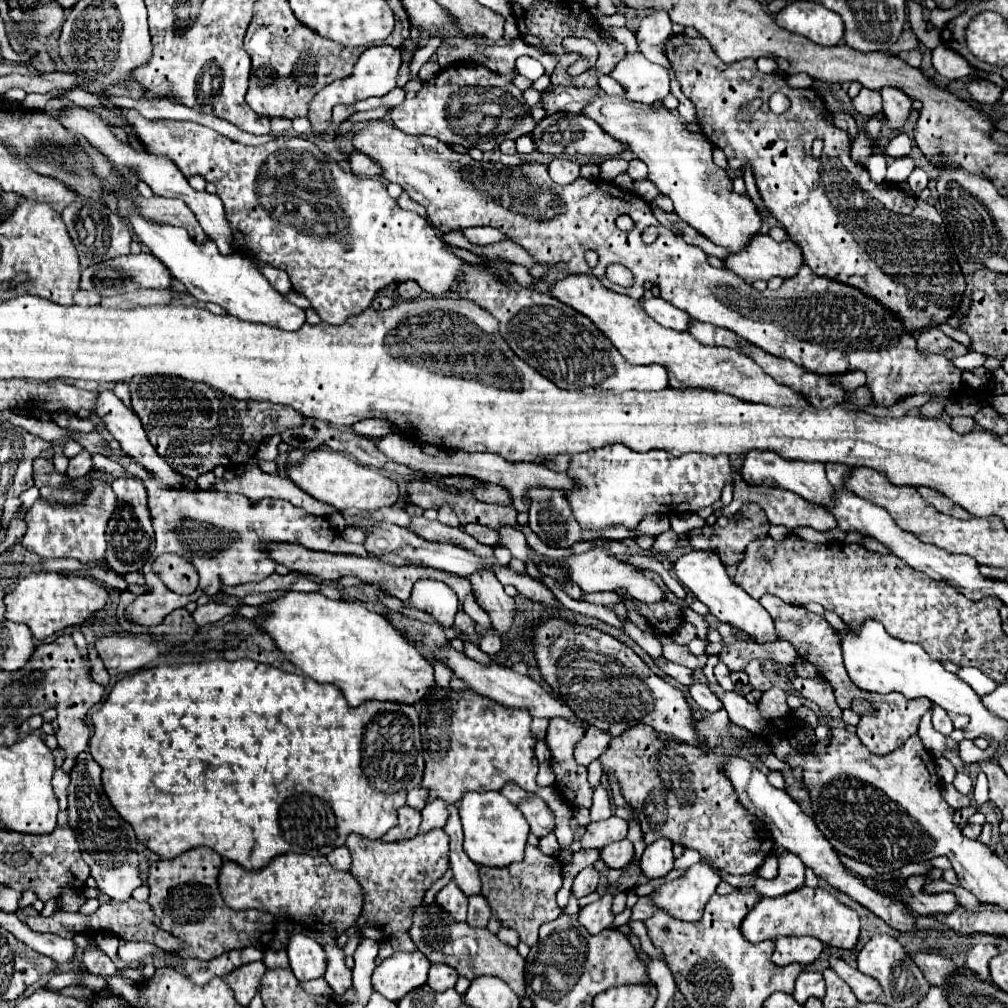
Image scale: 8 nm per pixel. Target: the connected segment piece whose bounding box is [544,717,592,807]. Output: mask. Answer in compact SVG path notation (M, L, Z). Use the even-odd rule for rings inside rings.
M554 717L548 725L546 745L552 751L552 769L556 773L556 785L562 797L576 807L592 805L592 787L586 779L586 767L576 765L572 751L574 745L586 733L584 725L576 725L568 719Z

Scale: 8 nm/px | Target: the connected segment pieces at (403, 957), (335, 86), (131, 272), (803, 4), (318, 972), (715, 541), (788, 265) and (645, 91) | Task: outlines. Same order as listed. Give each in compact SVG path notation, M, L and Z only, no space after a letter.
M396 951L384 959L372 975L372 987L390 1001L398 1001L408 991L420 987L428 979L430 961L420 951Z
M370 47L366 49L358 63L354 65L354 73L350 77L332 81L330 85L326 85L318 97L314 97L314 103L310 103L310 113L308 119L312 123L312 131L320 133L324 129L330 127L330 119L332 119L332 107L338 103L358 103L368 97L382 97L388 91L392 91L396 87L398 81L398 69L400 69L400 49L396 47Z
M130 253L130 255L114 257L114 259L108 259L108 261L102 261L102 263L96 263L96 265L82 269L80 287L96 291L104 297L134 291L138 287L152 287L152 289L162 287L164 289L164 287L170 287L170 271L152 253L138 253L138 255Z
M792 1L778 15L776 23L818 45L836 45L842 41L842 17L818 1Z
M294 935L288 941L288 957L292 973L298 981L310 981L322 977L326 971L324 949L306 935Z
M746 505L740 511L738 519L718 517L710 527L702 527L690 533L690 545L694 549L712 549L718 551L720 559L734 563L742 559L746 545L752 539L768 535L768 519L758 505Z
M756 233L744 249L738 253L728 253L722 263L728 271L748 283L758 279L768 281L776 275L786 279L792 277L802 265L802 251L792 241L776 243L770 235Z
M640 51L626 53L610 71L610 77L624 87L630 101L652 105L670 93L668 71L650 63Z

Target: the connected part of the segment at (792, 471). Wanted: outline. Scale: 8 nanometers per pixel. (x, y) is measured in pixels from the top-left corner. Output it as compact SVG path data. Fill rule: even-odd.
M770 449L748 451L744 457L742 475L744 475L744 481L750 485L772 485L772 487L788 489L788 491L794 491L796 495L804 497L806 501L826 501L826 497L830 497L830 489L832 489L832 485L826 479L826 473L824 473L824 463L790 461Z

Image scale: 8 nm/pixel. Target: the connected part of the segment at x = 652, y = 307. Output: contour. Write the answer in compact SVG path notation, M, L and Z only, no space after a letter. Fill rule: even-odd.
M642 297L642 299L638 299L640 301L640 305L642 305L642 309L654 319L654 321L658 321L660 325L664 325L664 327L670 327L670 329L678 329L678 331L686 331L686 325L690 323L690 317L684 313L684 311L680 311L680 309L676 309L674 305L670 305L668 301L662 301L660 297Z

